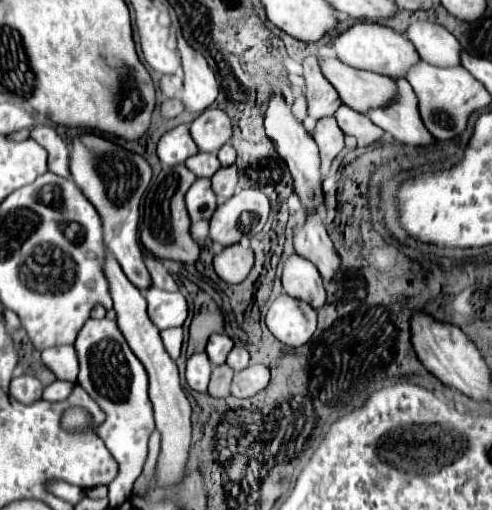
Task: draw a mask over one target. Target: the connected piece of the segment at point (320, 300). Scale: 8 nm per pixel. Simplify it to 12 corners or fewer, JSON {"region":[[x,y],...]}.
{"region":[[299,255],[283,267],[285,293],[309,303],[325,305],[323,279],[317,267]]}

